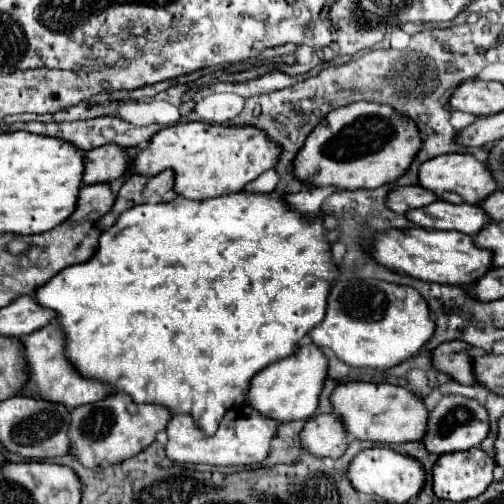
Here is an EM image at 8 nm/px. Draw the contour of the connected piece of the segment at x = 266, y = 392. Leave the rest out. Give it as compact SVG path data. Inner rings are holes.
M315 344L301 346L295 354L273 362L271 366L263 368L257 378L251 382L249 398L247 404L251 408L257 408L263 416L269 416L279 422L291 422L291 420L307 420L315 414L319 396L325 388L325 378L327 378L327 356L317 348Z

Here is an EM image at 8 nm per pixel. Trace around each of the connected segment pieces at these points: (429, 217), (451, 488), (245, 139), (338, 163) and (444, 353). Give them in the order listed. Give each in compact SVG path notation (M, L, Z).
M437 200L431 206L417 208L407 212L407 218L421 228L431 230L457 230L469 236L475 236L485 224L489 224L489 216L477 204L451 204Z
M469 448L463 452L441 454L433 466L433 490L435 490L437 498L451 500L451 502L463 502L467 498L475 498L481 492L485 492L487 486L493 482L493 468L495 466L497 466L495 458L489 456L481 448Z
M187 122L163 128L157 132L149 148L133 158L133 170L145 176L155 176L165 168L175 170L175 192L191 198L205 200L239 192L259 174L277 166L281 156L279 144L269 140L265 130L257 126L223 126L207 122Z
M353 102L329 112L309 134L295 158L295 176L313 186L341 186L345 190L379 188L407 172L421 150L417 124L387 104Z
M445 342L437 346L433 352L433 366L461 384L477 384L473 374L473 358L469 356L467 348L469 344L465 342Z

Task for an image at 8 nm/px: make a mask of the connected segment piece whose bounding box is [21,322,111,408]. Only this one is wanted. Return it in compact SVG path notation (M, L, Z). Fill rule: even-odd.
M51 322L47 326L35 330L33 334L21 338L21 342L27 348L25 358L31 360L31 380L27 382L27 390L33 398L59 402L59 404L65 404L69 408L75 408L75 406L81 406L81 404L97 402L97 400L111 394L109 384L101 384L95 378L81 376L71 366L71 362L65 358L65 332L61 330L61 326L57 322Z

